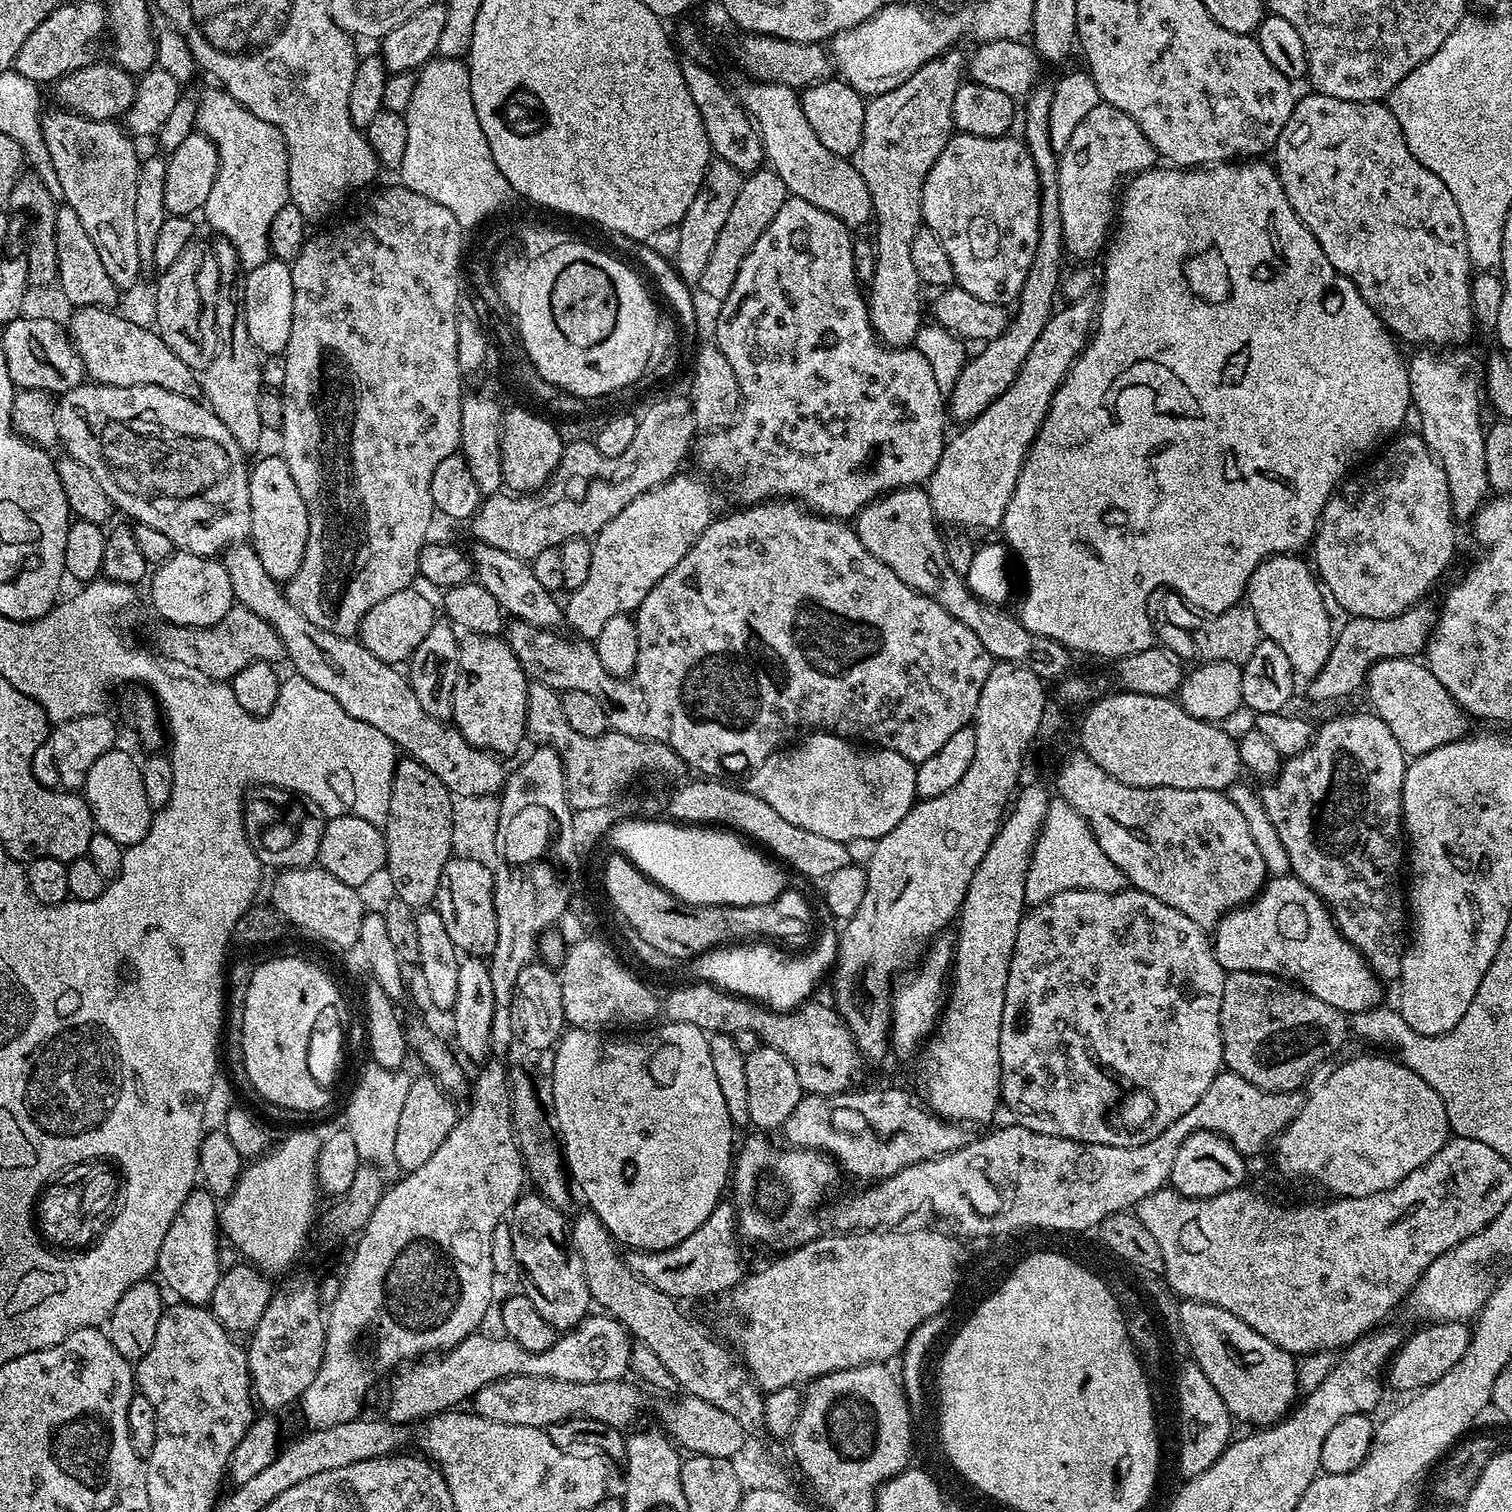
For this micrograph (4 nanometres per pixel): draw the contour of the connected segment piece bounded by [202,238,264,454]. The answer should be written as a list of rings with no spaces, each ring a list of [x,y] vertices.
[[[223,238],[217,241],[217,244],[211,245],[211,249],[218,262],[220,275],[220,293],[216,299],[214,314],[218,346],[214,362],[210,362],[210,366],[206,366],[202,373],[202,396],[212,413],[222,422],[222,426],[226,426],[230,434],[234,434],[238,446],[244,449],[245,453],[252,454],[260,440],[260,432],[262,433],[262,425],[258,418],[258,398],[264,382],[260,369],[262,356],[251,341],[241,301],[232,300],[235,292],[237,295],[238,281],[242,276],[240,259],[230,241]]]

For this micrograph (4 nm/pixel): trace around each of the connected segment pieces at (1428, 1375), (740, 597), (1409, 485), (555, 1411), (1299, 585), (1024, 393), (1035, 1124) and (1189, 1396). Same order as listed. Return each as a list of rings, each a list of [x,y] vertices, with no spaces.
[[[1442,1320],[1428,1322],[1423,1325],[1412,1337],[1405,1339],[1397,1348],[1387,1369],[1386,1380],[1393,1384],[1400,1392],[1412,1394],[1426,1387],[1428,1384],[1438,1382],[1450,1366],[1455,1366],[1458,1358],[1466,1354],[1466,1346],[1472,1341],[1472,1328],[1463,1320]]]
[[[787,498],[766,500],[763,504],[749,504],[736,511],[740,512],[732,512],[729,516],[722,517],[721,520],[720,517],[713,519],[712,525],[695,540],[692,544],[692,549],[682,558],[682,562],[678,562],[678,566],[674,566],[674,570],[666,573],[656,583],[654,590],[650,590],[650,594],[646,594],[646,598],[635,609],[634,619],[638,630],[638,662],[636,663],[636,669],[629,676],[610,674],[606,670],[606,666],[602,666],[602,662],[598,662],[598,654],[591,643],[576,638],[573,639],[574,642],[571,644],[566,637],[559,636],[561,634],[559,631],[550,628],[536,628],[525,620],[513,619],[507,625],[506,639],[508,645],[514,650],[514,654],[520,659],[520,663],[524,665],[524,671],[528,673],[535,683],[555,688],[559,693],[566,690],[583,690],[585,694],[598,698],[598,702],[602,702],[606,706],[608,727],[611,731],[621,732],[634,738],[657,740],[663,744],[668,744],[684,759],[684,763],[689,769],[697,768],[700,771],[697,773],[700,774],[716,774],[716,771],[723,766],[724,760],[732,760],[735,756],[742,763],[748,764],[747,766],[761,764],[770,754],[780,751],[781,748],[785,747],[789,742],[795,741],[801,734],[808,734],[813,730],[831,732],[833,736],[843,736],[856,742],[863,742],[868,746],[894,750],[898,754],[902,754],[902,758],[906,758],[912,764],[919,766],[922,762],[926,762],[926,758],[934,758],[934,754],[938,754],[938,750],[942,750],[942,746],[946,746],[946,742],[950,742],[950,738],[954,738],[957,730],[967,728],[973,723],[978,698],[982,698],[982,686],[986,686],[986,678],[990,678],[990,670],[994,663],[991,654],[986,650],[986,646],[982,646],[982,642],[978,642],[978,634],[974,634],[974,630],[969,630],[967,626],[962,626],[962,622],[958,622],[958,618],[946,614],[946,610],[942,610],[942,606],[938,606],[938,602],[934,602],[930,597],[924,596],[921,592],[915,592],[910,586],[906,586],[906,582],[902,582],[902,578],[898,578],[898,574],[894,574],[894,570],[890,570],[890,566],[886,566],[886,562],[878,562],[878,558],[874,558],[874,554],[870,554],[870,550],[866,550],[866,546],[862,546],[855,527],[835,518],[821,516]]]
[[[1400,434],[1384,450],[1365,472],[1360,472],[1357,476],[1349,475],[1337,487],[1326,502],[1316,527],[1315,571],[1327,595],[1334,604],[1336,599],[1337,606],[1345,608],[1349,617],[1381,620],[1394,618],[1407,608],[1413,608],[1427,597],[1424,595],[1431,590],[1432,583],[1447,570],[1448,563],[1456,552],[1457,525],[1448,506],[1446,474],[1426,442],[1419,434]]]
[[[503,1376],[500,1380],[482,1386],[474,1397],[474,1410],[490,1422],[506,1422],[510,1426],[534,1426],[548,1429],[563,1420],[583,1418],[598,1420],[609,1428],[624,1430],[635,1418],[644,1404],[639,1383],[631,1384],[631,1379],[610,1382],[562,1382],[558,1378],[538,1378],[537,1376]]]
[[[1289,554],[1263,560],[1248,583],[1246,603],[1254,610],[1254,618],[1258,618],[1261,637],[1282,646],[1297,677],[1311,678],[1326,666],[1326,658],[1330,658],[1334,624],[1332,628],[1332,620],[1328,617],[1329,601],[1313,569],[1309,565],[1308,569],[1300,559],[1299,555]]]
[[[1086,295],[1080,300],[1065,303],[1064,306],[1065,308],[1057,307],[1046,322],[1046,326],[1042,326],[1042,334],[1038,334],[1030,354],[1026,354],[1020,373],[1014,378],[1014,382],[993,404],[986,406],[986,410],[978,414],[978,418],[967,421],[961,427],[964,429],[953,440],[951,437],[945,443],[942,458],[938,458],[938,466],[926,481],[926,491],[932,509],[941,525],[957,524],[960,527],[957,529],[960,530],[999,529],[1003,525],[1006,506],[1010,506],[1010,498],[1014,494],[1014,486],[1018,482],[1018,474],[1022,470],[1024,459],[1028,456],[1032,440],[1046,418],[1058,386],[1066,378],[1072,363],[1080,356],[1080,351],[1087,346],[1094,331],[1098,311],[1098,300],[1095,295]]]
[[[1131,886],[1125,887],[1123,892],[1097,892],[1096,890],[1066,890],[1062,894],[1054,894],[1044,904],[1038,904],[1029,907],[1024,913],[1022,922],[1018,926],[1018,938],[1014,942],[1014,954],[1010,962],[1010,970],[1012,980],[1006,978],[1006,994],[1004,995],[1004,1003],[1008,1005],[1008,1016],[1002,1014],[1002,1030],[1004,1034],[1004,1048],[998,1046],[998,1054],[1000,1055],[1000,1094],[1002,1097],[1003,1107],[1009,1108],[1013,1112],[1015,1119],[1023,1126],[1035,1132],[1042,1134],[1050,1134],[1051,1136],[1060,1136],[1064,1132],[1072,1132],[1072,1140],[1084,1136],[1084,1142],[1091,1144],[1101,1144],[1104,1140],[1112,1140],[1113,1121],[1108,1121],[1108,1115],[1112,1112],[1112,1107],[1123,1098],[1124,1092],[1132,1092],[1132,1117],[1130,1123],[1134,1126],[1142,1128],[1144,1122],[1148,1122],[1152,1118],[1154,1112],[1164,1112],[1170,1118],[1170,1112],[1178,1118],[1182,1118],[1182,1114],[1186,1114],[1186,1110],[1190,1110],[1198,1104],[1198,1098],[1202,1098],[1202,1094],[1206,1094],[1206,1090],[1210,1090],[1210,1086],[1214,1082],[1214,1078],[1224,1068],[1224,1047],[1222,1046],[1222,1030],[1220,1029],[1220,1011],[1222,1010],[1222,990],[1224,989],[1224,977],[1226,975],[1223,966],[1218,962],[1216,950],[1213,941],[1210,939],[1209,933],[1198,927],[1194,922],[1190,922],[1190,918],[1186,918],[1186,914],[1182,914],[1178,910],[1174,910],[1174,906],[1166,906],[1166,902],[1158,902],[1158,898],[1154,898],[1145,892],[1139,892],[1137,888]]]
[[[1188,1362],[1176,1376],[1176,1408],[1180,1411],[1181,1477],[1197,1476],[1202,1474],[1202,1470],[1210,1470],[1210,1466],[1214,1466],[1214,1462],[1228,1447],[1234,1436],[1234,1418],[1229,1414],[1226,1402],[1222,1402],[1218,1390],[1214,1390],[1210,1378],[1206,1378],[1206,1374],[1202,1374],[1194,1362]]]

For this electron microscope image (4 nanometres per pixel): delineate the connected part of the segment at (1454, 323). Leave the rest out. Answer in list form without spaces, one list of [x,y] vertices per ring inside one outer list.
[[[1315,94],[1301,95],[1296,101],[1294,110],[1282,126],[1282,134],[1278,134],[1276,147],[1274,149],[1274,167],[1276,173],[1280,175],[1280,185],[1282,190],[1286,190],[1286,198],[1290,206],[1298,214],[1298,218],[1314,234],[1318,246],[1322,246],[1322,254],[1330,258],[1330,266],[1334,266],[1337,272],[1354,282],[1358,294],[1378,314],[1378,318],[1388,331],[1392,333],[1397,341],[1405,340],[1408,344],[1420,344],[1416,346],[1464,346],[1469,342],[1472,336],[1472,324],[1474,317],[1472,315],[1472,299],[1470,298],[1469,273],[1464,273],[1466,269],[1466,256],[1463,251],[1457,252],[1435,252],[1432,249],[1432,224],[1453,224],[1457,223],[1456,203],[1454,198],[1450,198],[1450,190],[1446,190],[1446,182],[1438,178],[1438,174],[1430,174],[1414,154],[1410,154],[1410,146],[1406,146],[1406,138],[1402,134],[1402,126],[1398,118],[1388,109],[1387,103],[1379,100],[1367,100],[1366,102],[1350,102],[1342,98],[1330,98],[1329,96],[1317,96]]]

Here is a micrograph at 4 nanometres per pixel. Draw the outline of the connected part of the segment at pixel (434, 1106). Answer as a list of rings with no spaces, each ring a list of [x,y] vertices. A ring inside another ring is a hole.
[[[421,1074],[415,1081],[409,1083],[406,1090],[406,1103],[402,1105],[402,1115],[398,1118],[398,1134],[394,1137],[394,1158],[398,1158],[401,1173],[407,1174],[418,1170],[430,1159],[430,1154],[446,1142],[446,1134],[454,1130],[458,1119],[458,1108],[454,1105],[453,1097],[446,1095],[435,1078]]]

